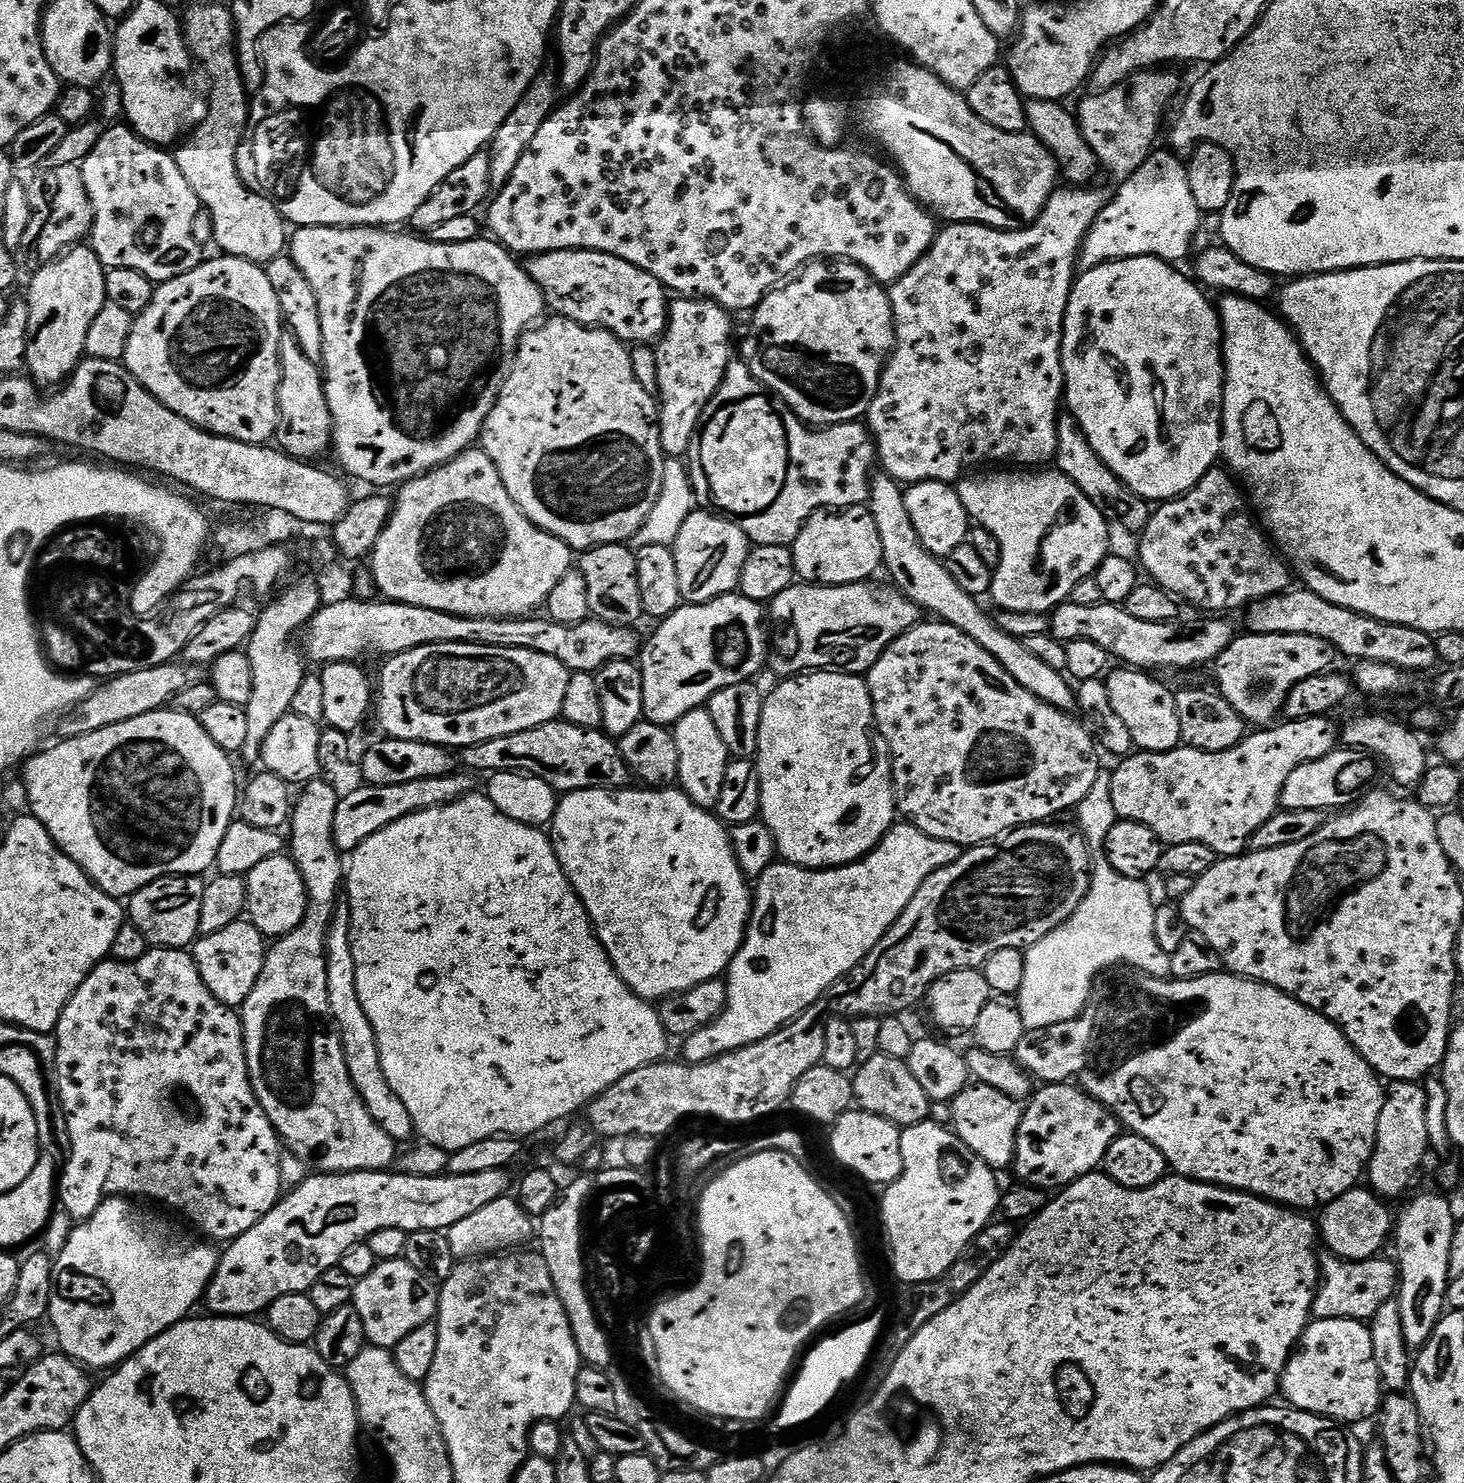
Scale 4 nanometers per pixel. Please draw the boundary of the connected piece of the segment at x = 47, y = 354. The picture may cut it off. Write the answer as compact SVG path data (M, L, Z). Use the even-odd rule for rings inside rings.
M73 246L55 260L35 269L31 276L32 285L29 286L26 297L30 310L26 368L37 385L60 386L72 375L72 371L78 367L81 360L85 359L86 334L90 334L90 326L94 318L98 318L98 310L102 310L102 306L108 303L106 269L91 246Z

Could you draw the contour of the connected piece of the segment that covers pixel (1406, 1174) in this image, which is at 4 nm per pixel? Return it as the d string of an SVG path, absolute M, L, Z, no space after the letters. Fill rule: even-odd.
M1397 1080L1387 1085L1382 1114L1378 1114L1376 1149L1366 1169L1366 1180L1373 1192L1381 1198L1400 1196L1412 1184L1416 1171L1424 1164L1424 1155L1430 1152L1426 1130L1427 1096L1423 1083L1415 1080Z

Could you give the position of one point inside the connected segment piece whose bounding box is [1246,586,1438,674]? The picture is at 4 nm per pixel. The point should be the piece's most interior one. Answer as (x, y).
(1361, 637)

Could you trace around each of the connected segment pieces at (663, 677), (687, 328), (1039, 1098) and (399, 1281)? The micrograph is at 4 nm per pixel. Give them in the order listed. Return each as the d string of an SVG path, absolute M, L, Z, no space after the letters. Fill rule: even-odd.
M739 594L719 596L701 604L681 603L674 614L655 625L656 633L643 641L638 653L642 674L642 706L644 720L649 724L675 726L690 710L703 708L708 699L726 686L743 684L759 674L770 660L770 632L764 629L766 608L759 600Z
M676 298L668 309L668 330L655 345L658 358L658 404L660 407L660 441L665 457L684 458L692 446L700 419L712 395L720 389L724 375L734 359L732 353L732 320L728 309L712 300Z
M1072 1082L1045 1084L1027 1101L1016 1143L1014 1173L1019 1183L1063 1190L1079 1176L1097 1171L1104 1163L1106 1150L1121 1135L1122 1125L1115 1114L1095 1100L1091 1092L1074 1085Z
M401 1258L377 1263L366 1278L355 1281L351 1305L358 1310L358 1318L362 1318L365 1341L374 1348L394 1350L406 1334L414 1334L418 1326L435 1321L440 1310L440 1294L430 1278L422 1278L414 1266Z

